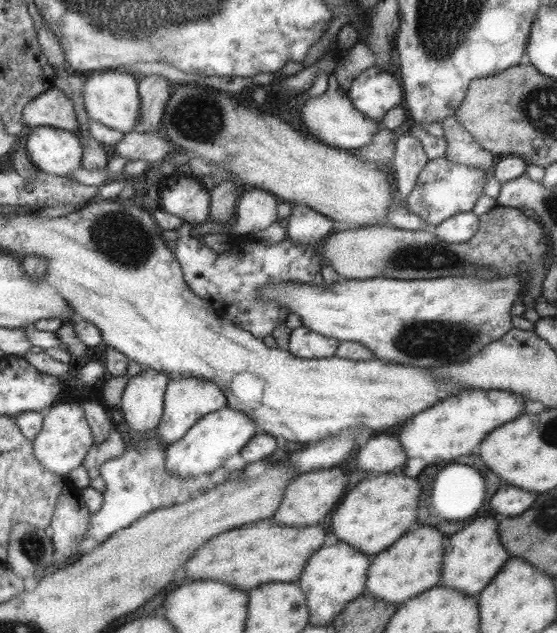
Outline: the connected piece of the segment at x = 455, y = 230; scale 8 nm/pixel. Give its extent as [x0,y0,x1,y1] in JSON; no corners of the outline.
[431,211,479,243]

